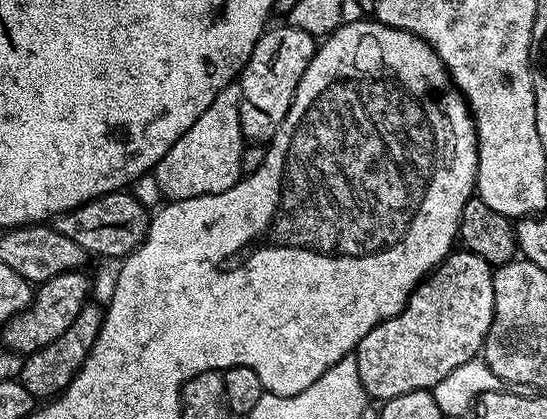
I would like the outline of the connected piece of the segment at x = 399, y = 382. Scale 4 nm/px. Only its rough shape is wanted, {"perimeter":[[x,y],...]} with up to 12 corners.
{"perimeter":[[452,251],[353,355],[372,401],[476,359],[493,268]]}

